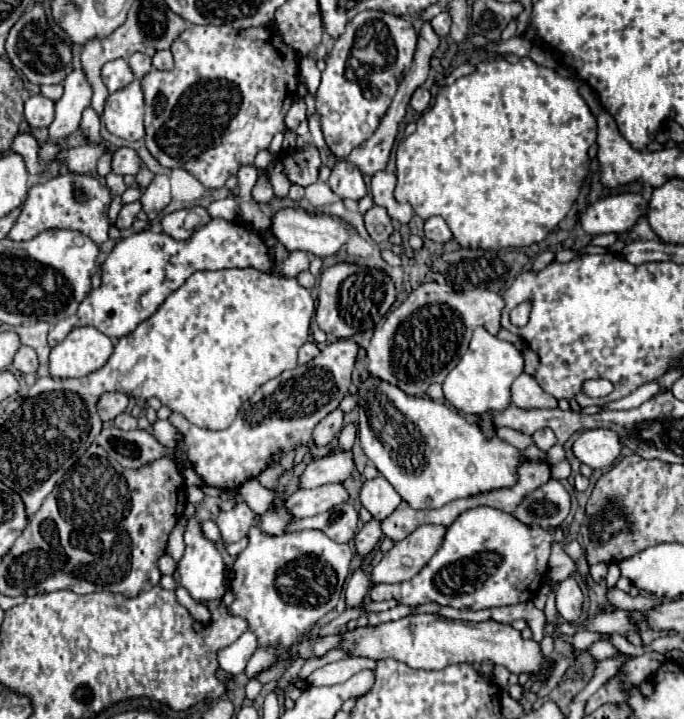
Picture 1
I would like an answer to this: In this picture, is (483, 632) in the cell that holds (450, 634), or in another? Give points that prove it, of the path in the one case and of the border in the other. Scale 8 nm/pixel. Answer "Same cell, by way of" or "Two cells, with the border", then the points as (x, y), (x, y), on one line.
Same cell, by way of (465, 634)

